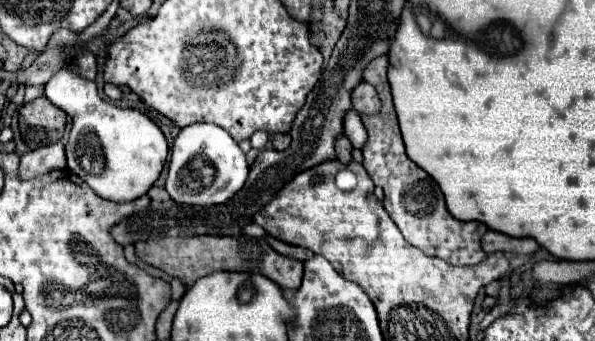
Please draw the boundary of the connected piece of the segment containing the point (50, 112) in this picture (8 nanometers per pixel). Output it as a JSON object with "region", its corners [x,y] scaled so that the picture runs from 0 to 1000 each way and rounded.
{"region":[[[67,282],[57,299],[40,305],[34,317],[30,358],[44,428],[50,440],[61,440],[64,428],[77,428],[104,411],[111,334],[101,317],[94,317],[87,299],[81,299],[77,282]]]}

